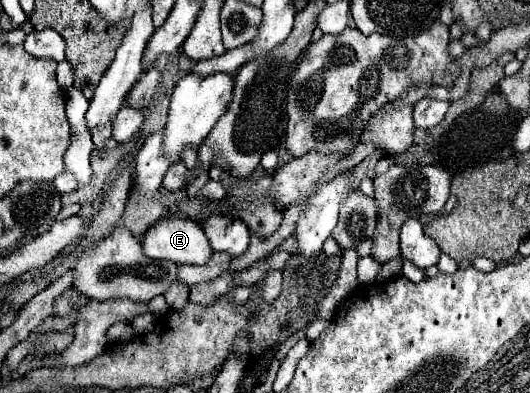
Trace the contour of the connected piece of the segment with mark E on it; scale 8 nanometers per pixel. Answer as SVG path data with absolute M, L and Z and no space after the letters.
M160 219L142 237L142 253L150 259L174 261L176 265L202 265L212 257L210 243L202 231L202 225L194 219Z

